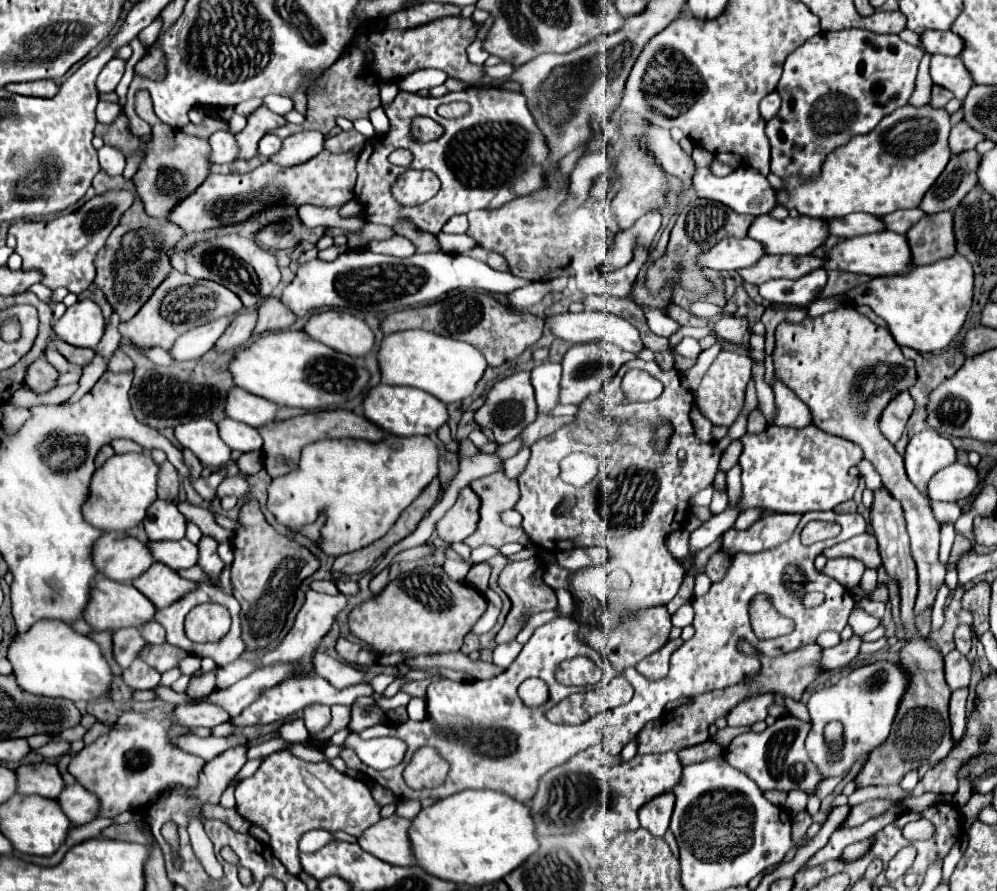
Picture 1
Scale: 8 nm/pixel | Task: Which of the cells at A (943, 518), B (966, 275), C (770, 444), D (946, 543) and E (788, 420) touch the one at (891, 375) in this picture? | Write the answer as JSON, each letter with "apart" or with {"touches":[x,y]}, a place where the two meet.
{"A":{"touches":[933,514]},"B":{"touches":[893,337]},"C":{"touches":[842,438]},"D":{"touches":[939,549]},"E":{"touches":[797,396]}}

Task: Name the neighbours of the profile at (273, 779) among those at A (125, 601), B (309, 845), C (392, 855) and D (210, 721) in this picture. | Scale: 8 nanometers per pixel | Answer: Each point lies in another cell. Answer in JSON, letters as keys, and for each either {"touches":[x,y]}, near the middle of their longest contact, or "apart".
{"A":"apart","B":{"touches":[311,830]},"C":{"touches":[369,828]},"D":"apart"}

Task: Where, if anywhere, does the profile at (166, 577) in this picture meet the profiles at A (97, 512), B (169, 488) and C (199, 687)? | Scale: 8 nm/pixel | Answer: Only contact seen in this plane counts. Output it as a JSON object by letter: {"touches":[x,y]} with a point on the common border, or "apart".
{"A":"apart","B":"apart","C":"apart"}

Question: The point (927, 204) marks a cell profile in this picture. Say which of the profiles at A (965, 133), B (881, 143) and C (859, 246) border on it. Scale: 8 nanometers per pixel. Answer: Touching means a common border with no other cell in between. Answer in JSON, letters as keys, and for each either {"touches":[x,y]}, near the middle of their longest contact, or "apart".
{"A":{"touches":[963,150]},"B":{"touches":[935,180]},"C":"apart"}

